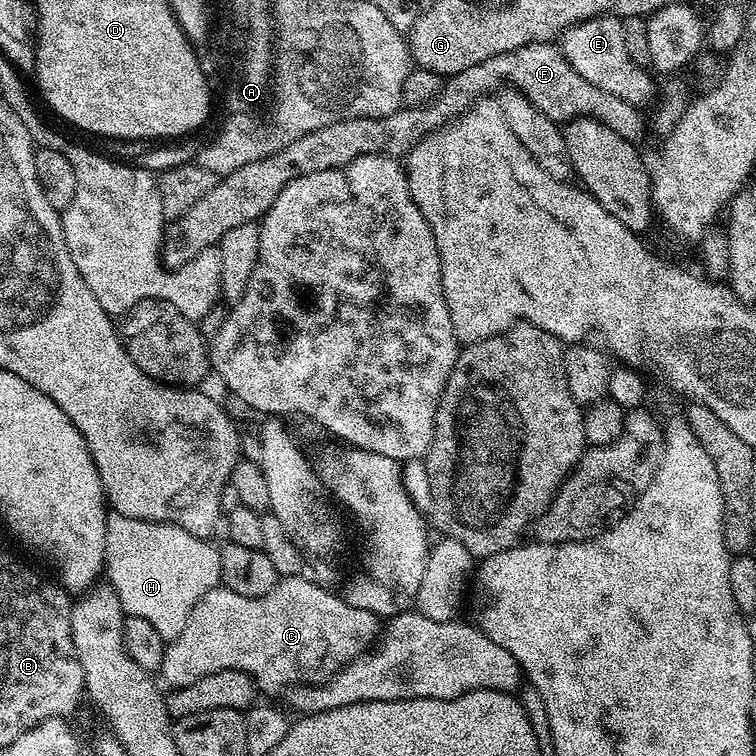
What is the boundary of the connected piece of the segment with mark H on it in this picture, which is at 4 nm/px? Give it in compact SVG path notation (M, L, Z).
M109 511L106 522L106 554L104 566L107 583L118 594L118 602L125 613L138 618L146 618L162 634L164 641L178 638L186 627L186 618L194 610L197 602L208 591L220 584L220 548L212 545L211 539L195 536L182 530L177 524L159 524L138 518L126 518L122 514Z

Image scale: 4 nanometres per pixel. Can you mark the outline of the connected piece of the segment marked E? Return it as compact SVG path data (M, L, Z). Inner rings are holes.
M595 16L583 20L563 33L558 46L563 50L566 62L570 62L570 66L574 66L574 70L578 70L578 74L582 74L582 78L590 82L590 86L599 86L602 90L622 98L622 102L645 106L651 100L653 103L658 84L652 81L653 73L647 67L636 65L627 56L620 23L615 16Z

